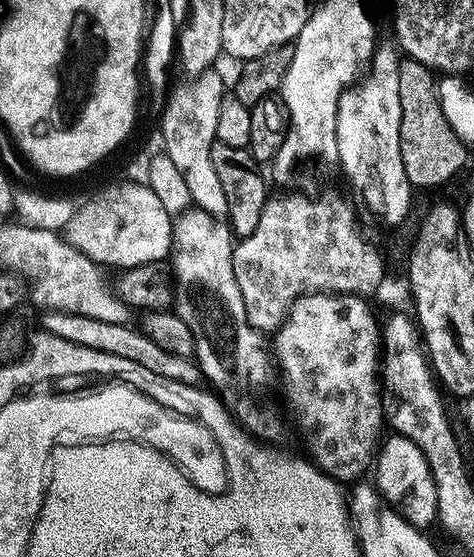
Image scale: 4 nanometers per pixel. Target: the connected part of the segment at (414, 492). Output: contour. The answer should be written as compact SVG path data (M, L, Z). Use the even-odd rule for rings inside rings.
M396 434L390 435L390 437L386 444L384 441L380 445L379 455L375 460L375 469L377 468L378 472L375 487L381 493L386 504L390 504L408 524L422 530L428 529L428 524L436 525L438 523L436 510L438 495L431 466L421 453L419 446L411 438Z

